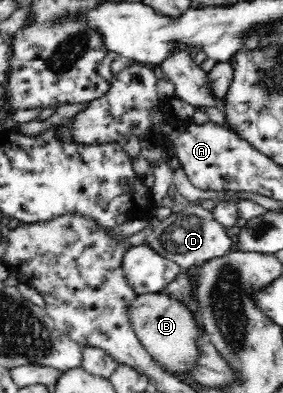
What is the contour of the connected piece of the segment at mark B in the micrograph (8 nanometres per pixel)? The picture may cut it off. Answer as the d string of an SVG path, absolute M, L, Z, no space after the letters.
M162 293L147 294L137 295L136 299L128 302L126 318L128 318L130 330L134 332L138 342L154 360L178 373L182 372L185 376L189 376L185 371L194 367L198 359L196 341L205 334L201 329L197 311L184 308L184 303L170 300Z

